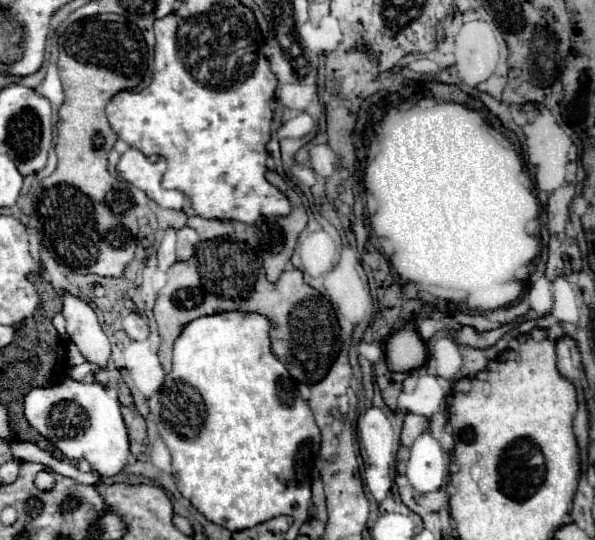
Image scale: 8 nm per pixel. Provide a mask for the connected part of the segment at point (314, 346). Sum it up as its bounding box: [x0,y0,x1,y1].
[155,240,339,384]

